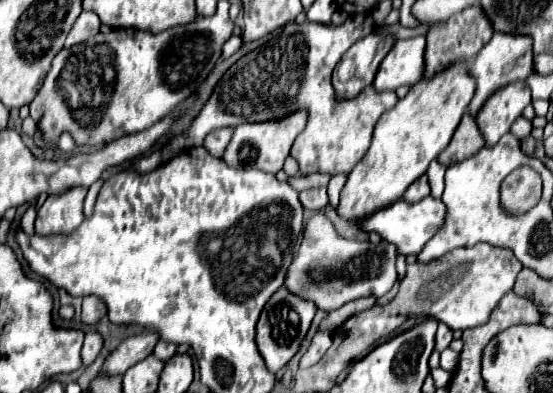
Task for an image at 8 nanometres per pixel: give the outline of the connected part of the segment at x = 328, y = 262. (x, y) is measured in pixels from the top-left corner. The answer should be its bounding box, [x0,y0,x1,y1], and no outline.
[285,211,399,311]

